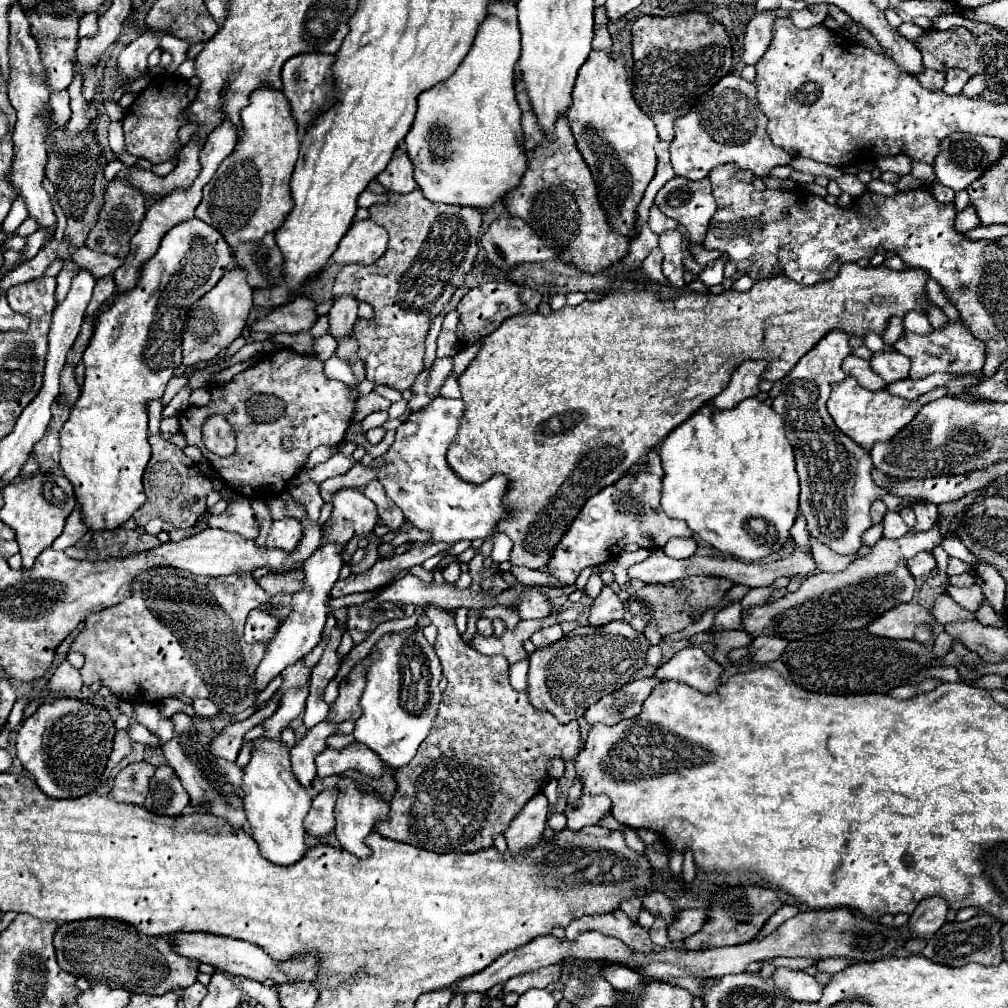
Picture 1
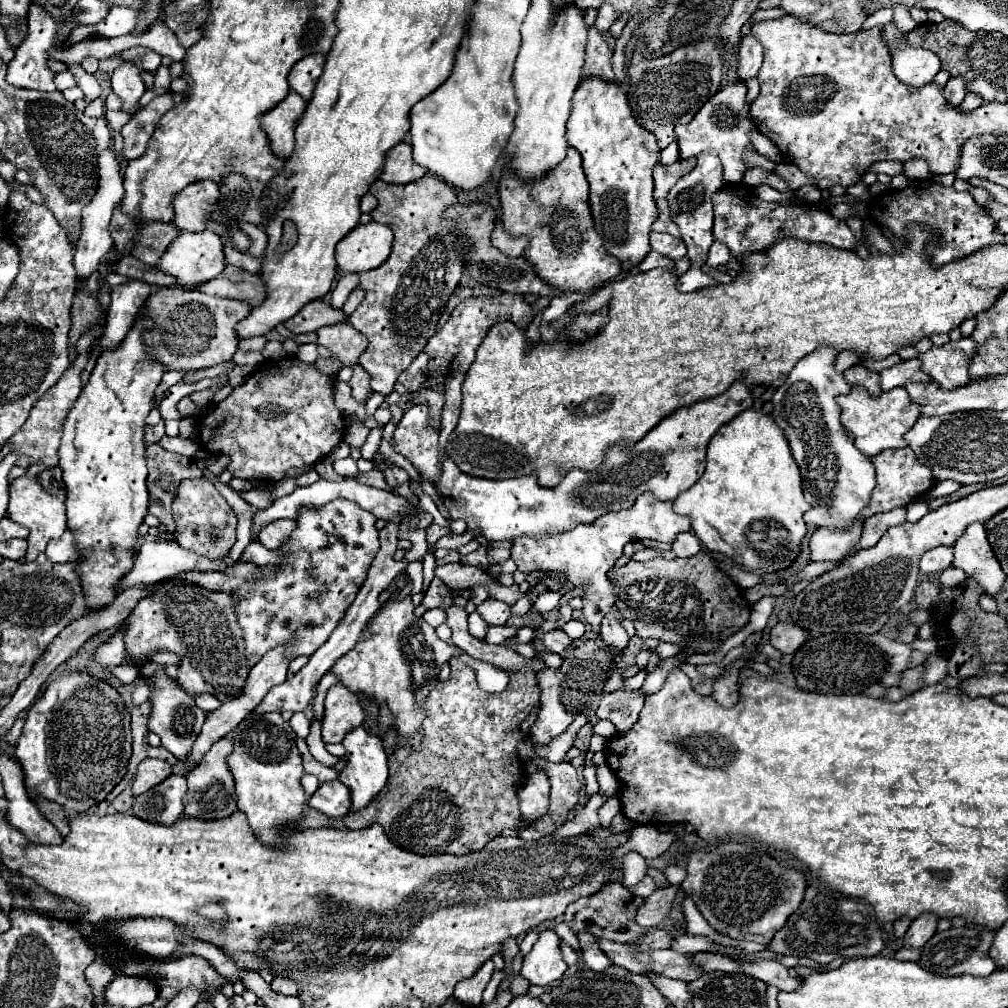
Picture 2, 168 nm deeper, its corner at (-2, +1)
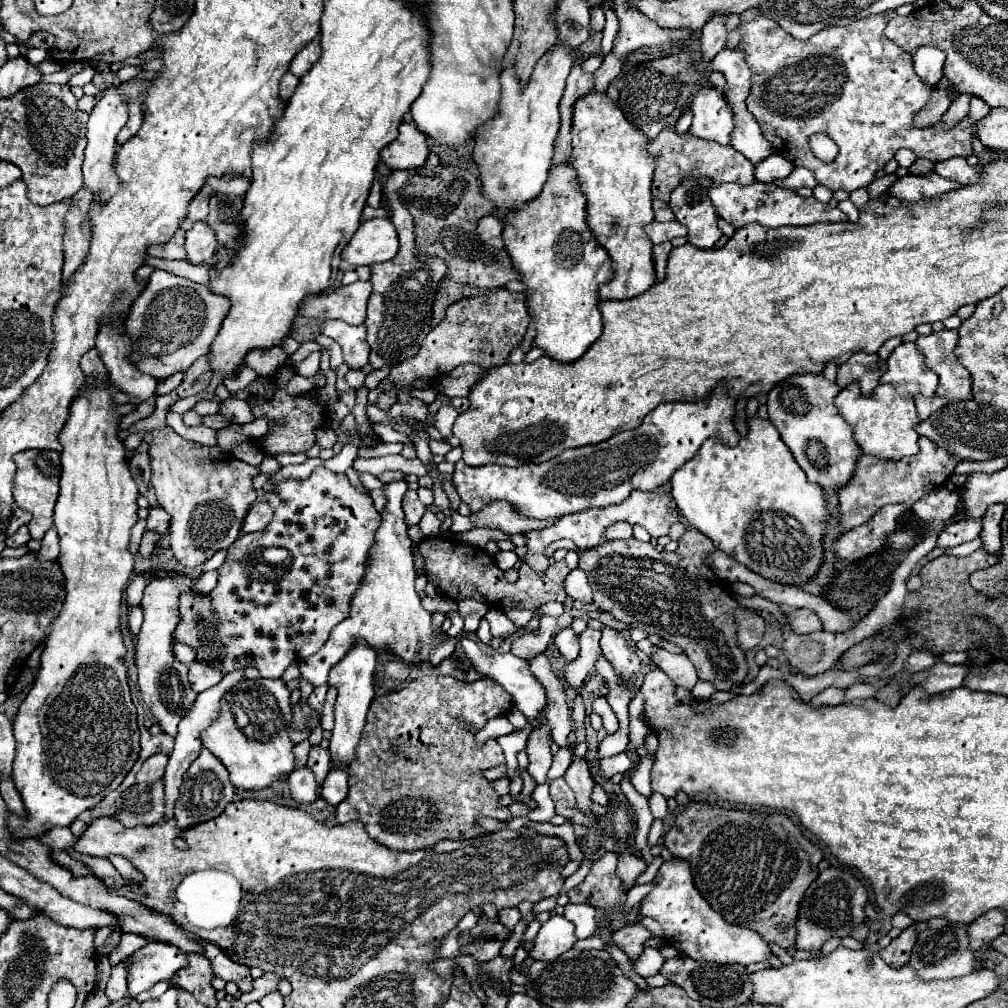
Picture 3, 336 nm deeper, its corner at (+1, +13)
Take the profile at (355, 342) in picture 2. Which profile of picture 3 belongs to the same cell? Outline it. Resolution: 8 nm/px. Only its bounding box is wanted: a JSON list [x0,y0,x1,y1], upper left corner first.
[320,319,370,369]

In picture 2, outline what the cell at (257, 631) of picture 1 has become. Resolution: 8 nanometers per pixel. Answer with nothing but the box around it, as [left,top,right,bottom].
[231,499,379,667]

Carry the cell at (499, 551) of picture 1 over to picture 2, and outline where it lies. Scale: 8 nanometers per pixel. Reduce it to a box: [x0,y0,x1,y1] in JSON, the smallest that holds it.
[511,493,691,635]

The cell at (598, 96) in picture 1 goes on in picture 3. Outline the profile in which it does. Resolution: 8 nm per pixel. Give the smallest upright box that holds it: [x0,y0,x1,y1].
[570,91,656,299]

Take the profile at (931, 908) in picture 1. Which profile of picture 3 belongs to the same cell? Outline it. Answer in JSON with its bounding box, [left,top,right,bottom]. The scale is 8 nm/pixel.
[880,925,918,967]

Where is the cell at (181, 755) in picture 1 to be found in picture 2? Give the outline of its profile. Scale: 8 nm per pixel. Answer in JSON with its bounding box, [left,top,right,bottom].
[149,669,205,759]

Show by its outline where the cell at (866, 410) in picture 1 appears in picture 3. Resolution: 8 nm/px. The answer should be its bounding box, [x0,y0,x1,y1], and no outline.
[836,383,920,459]

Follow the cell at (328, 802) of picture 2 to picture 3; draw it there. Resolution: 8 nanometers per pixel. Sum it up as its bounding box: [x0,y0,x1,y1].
[320,767,348,805]

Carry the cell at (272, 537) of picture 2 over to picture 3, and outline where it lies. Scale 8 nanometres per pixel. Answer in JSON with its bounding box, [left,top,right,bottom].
[242,503,274,533]

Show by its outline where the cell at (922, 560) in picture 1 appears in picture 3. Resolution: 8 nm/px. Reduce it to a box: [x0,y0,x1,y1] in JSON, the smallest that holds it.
[936,519,980,549]

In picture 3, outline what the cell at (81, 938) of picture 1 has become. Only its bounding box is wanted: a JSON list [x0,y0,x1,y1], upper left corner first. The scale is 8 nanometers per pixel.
[170,953,218,1007]

